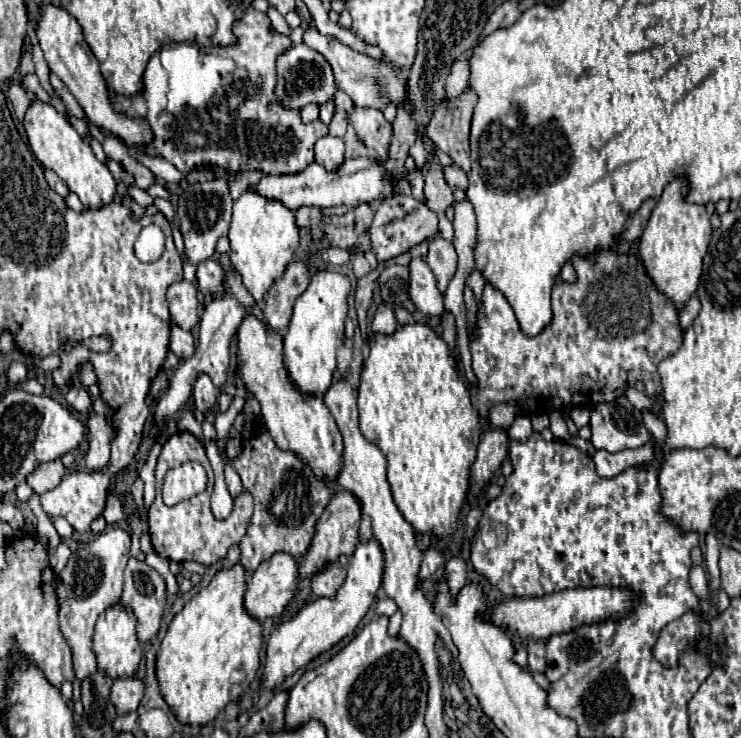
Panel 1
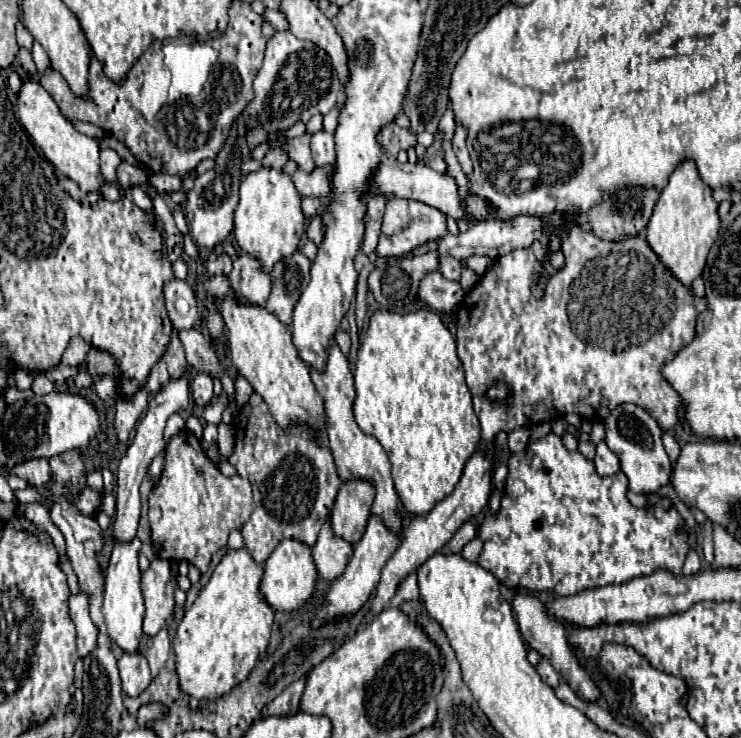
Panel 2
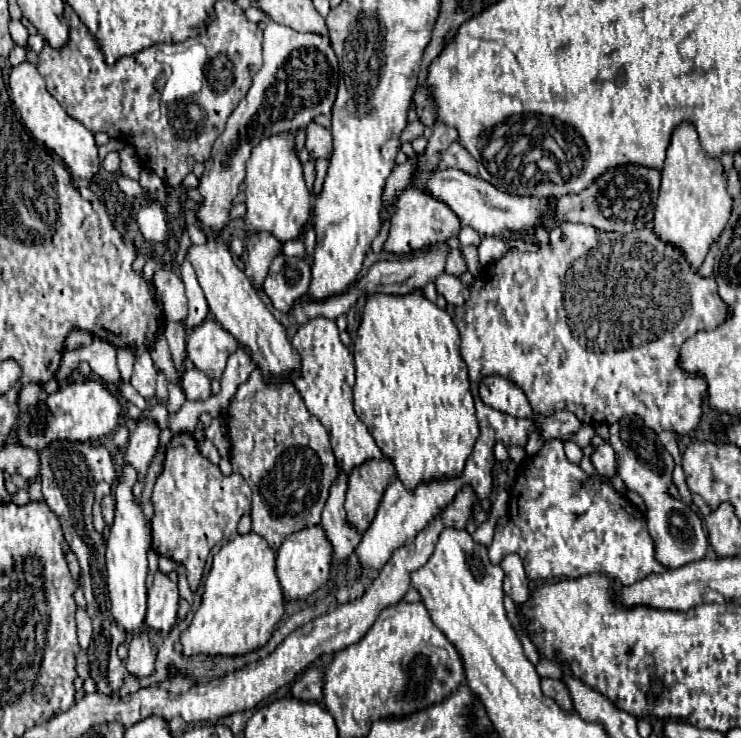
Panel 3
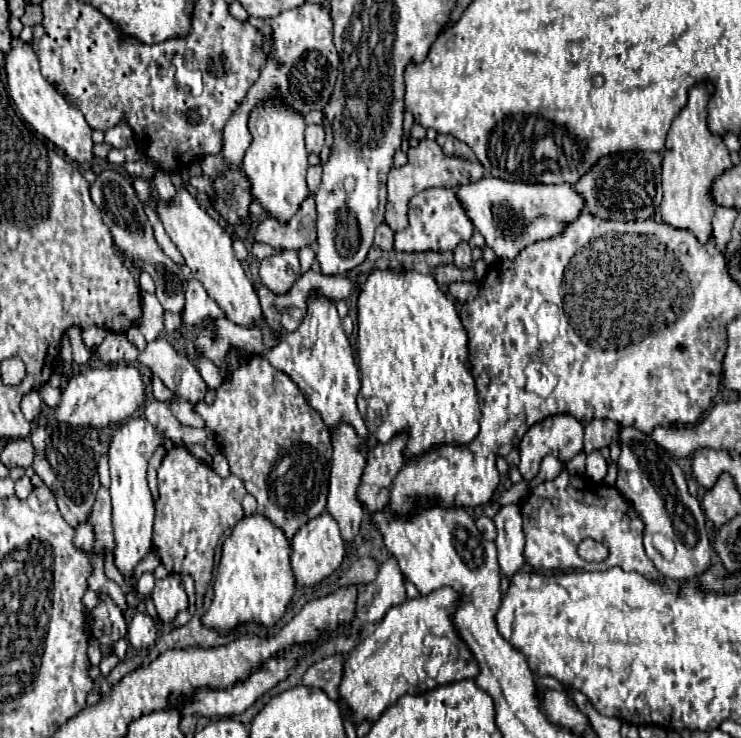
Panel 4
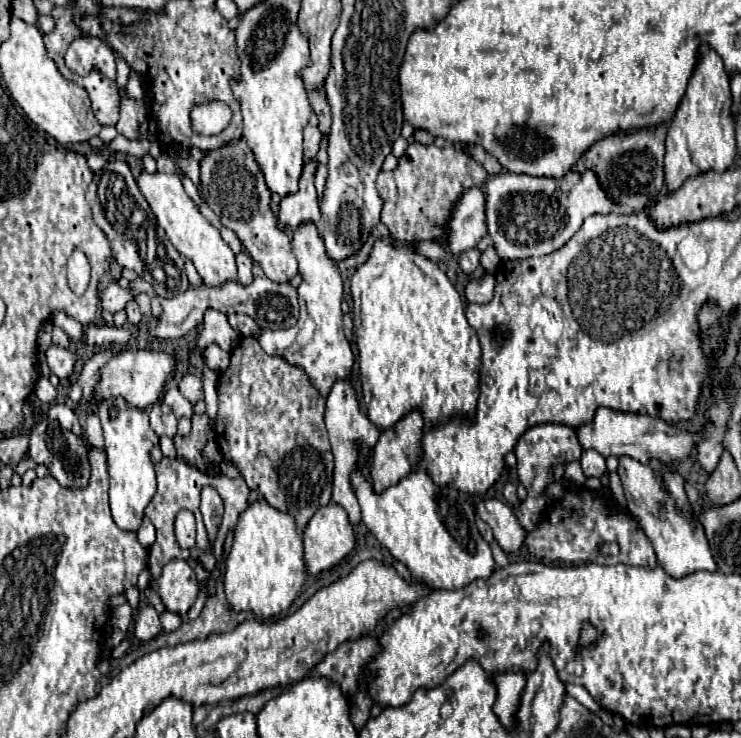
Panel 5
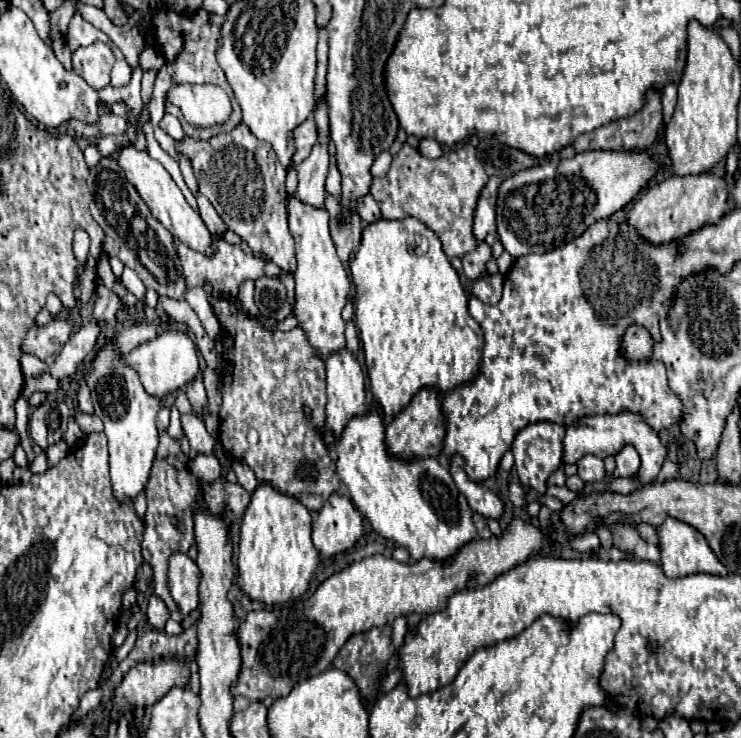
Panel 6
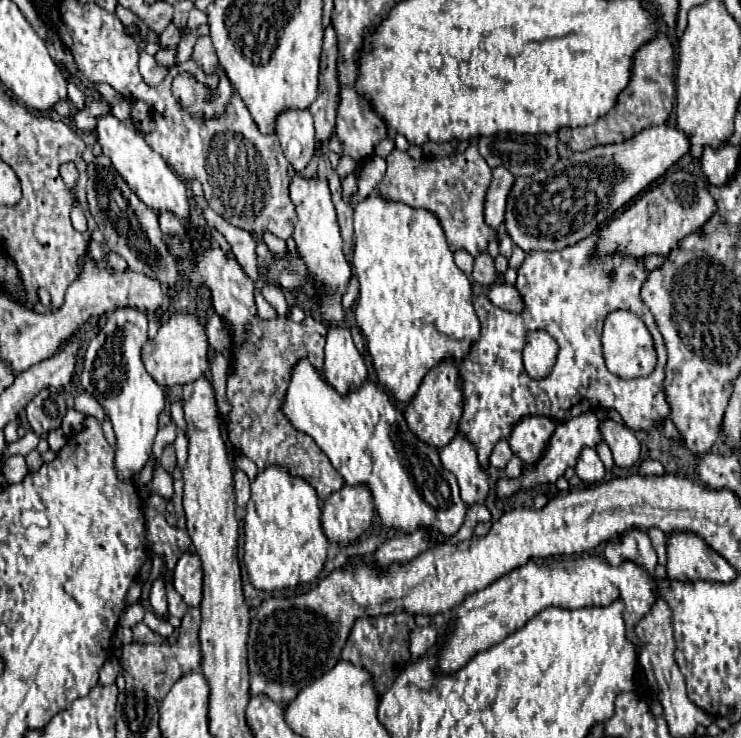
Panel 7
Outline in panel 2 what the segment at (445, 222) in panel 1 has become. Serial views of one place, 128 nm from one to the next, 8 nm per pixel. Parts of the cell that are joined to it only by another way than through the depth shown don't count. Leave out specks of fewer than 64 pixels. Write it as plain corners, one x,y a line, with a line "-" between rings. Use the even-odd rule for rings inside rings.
518,216
514,222
502,222
496,218
488,218
482,222
476,222
476,226
470,226
466,234
454,236
448,232
438,242
438,254
450,254
458,260
462,260
464,256
470,256
470,254
484,254
484,256
496,260
516,248
530,248
530,244
542,236
542,224
544,224
544,220
528,218
528,216

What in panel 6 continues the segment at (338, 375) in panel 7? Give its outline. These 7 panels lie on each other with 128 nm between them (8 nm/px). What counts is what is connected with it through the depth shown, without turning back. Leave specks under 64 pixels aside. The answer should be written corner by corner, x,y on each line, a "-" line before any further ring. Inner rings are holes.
344,350
326,360
326,384
328,384
328,402
326,402
326,426
328,430
338,438
346,424
366,414
366,390
364,390
364,374
358,364
358,360
352,356
352,352

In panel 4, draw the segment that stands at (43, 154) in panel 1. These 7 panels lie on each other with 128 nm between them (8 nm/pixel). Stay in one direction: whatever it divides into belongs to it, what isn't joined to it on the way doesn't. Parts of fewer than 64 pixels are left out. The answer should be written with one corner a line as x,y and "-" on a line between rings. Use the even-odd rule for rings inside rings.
18,38
12,40
12,50
6,54
6,76
8,76
8,92
17,106
21,117
28,126
38,134
44,134
52,144
56,144
64,154
78,164
90,162
92,154
92,128
84,120
78,108
72,108
60,92
56,92
54,84
48,84
40,74
38,56
34,54
30,44
22,44

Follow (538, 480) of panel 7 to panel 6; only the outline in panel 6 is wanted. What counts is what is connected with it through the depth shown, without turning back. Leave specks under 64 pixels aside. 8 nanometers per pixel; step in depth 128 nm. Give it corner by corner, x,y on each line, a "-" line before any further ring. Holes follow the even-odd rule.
622,410
618,414
604,414
604,416
584,416
580,418
576,424
566,428
566,436
564,436
564,464
572,464
578,462
584,454
594,454
600,458
606,456
616,456
624,446
632,444
636,448
636,452
640,454
641,466
638,478
616,478
609,485
607,491
612,493
630,494
648,482
654,482
666,456
668,456
668,446
660,440
658,432
652,430
646,422
646,418
642,414
630,412
630,410

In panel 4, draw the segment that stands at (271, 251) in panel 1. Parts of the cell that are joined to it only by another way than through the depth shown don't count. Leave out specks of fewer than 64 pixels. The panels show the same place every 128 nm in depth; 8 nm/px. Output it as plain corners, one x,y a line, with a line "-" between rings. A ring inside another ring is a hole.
268,100
268,104
258,106
248,122
252,144
244,156
242,168
250,182
250,194
280,224
288,224
288,220
300,210
302,202
310,196
306,186
308,152
304,148
304,126
304,118
296,116
292,108
284,108
280,100

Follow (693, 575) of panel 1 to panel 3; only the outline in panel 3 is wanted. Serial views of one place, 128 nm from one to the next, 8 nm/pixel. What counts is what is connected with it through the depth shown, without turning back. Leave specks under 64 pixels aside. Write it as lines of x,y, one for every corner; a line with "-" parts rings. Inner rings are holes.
624,416
610,426
610,440
616,452
618,476
624,480
628,490
640,494
646,502
646,520
652,538
658,540
656,558
668,568
680,568
690,562
702,560
708,548
708,536
702,528
702,518
680,500
668,496
668,486
672,484
674,460
670,452
662,446
656,432
644,424
640,416

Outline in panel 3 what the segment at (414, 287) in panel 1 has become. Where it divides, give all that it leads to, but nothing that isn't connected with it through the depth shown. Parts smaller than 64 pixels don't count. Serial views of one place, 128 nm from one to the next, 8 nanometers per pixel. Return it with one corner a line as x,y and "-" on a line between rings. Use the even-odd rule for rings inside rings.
440,274
434,280
434,284
436,284
436,292
442,294
446,298
446,302
452,304
452,306
460,306
460,304
464,304
468,300
468,288
456,276

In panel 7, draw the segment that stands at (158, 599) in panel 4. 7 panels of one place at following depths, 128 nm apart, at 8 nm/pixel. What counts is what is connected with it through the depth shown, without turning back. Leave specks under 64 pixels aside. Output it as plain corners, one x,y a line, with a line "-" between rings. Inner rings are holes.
182,554
174,570
174,588
190,608
198,608
202,600
202,566
196,554

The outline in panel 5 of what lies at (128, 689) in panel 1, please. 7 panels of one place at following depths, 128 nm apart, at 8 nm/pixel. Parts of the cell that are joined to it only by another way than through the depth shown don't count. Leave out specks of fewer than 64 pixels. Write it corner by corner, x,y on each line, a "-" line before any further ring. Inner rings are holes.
150,604
136,614
134,632
132,632
132,636
134,636
136,640
140,640
140,642
150,642
152,638
158,636
160,630
162,630
162,628
160,628
158,612
156,612

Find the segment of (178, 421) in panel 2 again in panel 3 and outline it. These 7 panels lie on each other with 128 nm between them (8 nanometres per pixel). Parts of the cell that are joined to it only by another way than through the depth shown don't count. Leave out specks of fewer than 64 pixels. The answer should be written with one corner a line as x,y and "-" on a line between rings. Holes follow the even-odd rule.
166,322
164,336
166,336
168,346
170,346
172,364
174,364
174,368
176,368
178,372
182,372
182,368
184,368
184,358
186,358
186,350
184,350
184,340
186,340
184,326
182,326
182,324
172,324
172,322
-
170,382
170,384
168,384
168,400
164,402
166,410
168,410
170,414
176,414
176,412
182,408
184,402
186,402
186,398
184,398
184,392
182,392
180,384
178,384
178,382

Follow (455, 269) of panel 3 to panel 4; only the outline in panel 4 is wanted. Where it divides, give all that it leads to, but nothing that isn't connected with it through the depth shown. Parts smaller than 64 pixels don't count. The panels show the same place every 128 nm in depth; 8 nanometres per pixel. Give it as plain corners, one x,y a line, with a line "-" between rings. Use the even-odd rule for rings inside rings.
460,242
454,250
454,266
458,268
470,268
474,262
470,258
470,246
468,242

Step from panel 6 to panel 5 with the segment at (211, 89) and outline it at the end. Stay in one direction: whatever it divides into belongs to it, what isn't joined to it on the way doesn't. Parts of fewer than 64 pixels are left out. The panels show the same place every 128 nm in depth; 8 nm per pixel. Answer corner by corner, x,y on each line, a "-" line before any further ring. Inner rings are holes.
210,102
192,110
194,130
200,134
218,134
230,122
230,110
222,102

